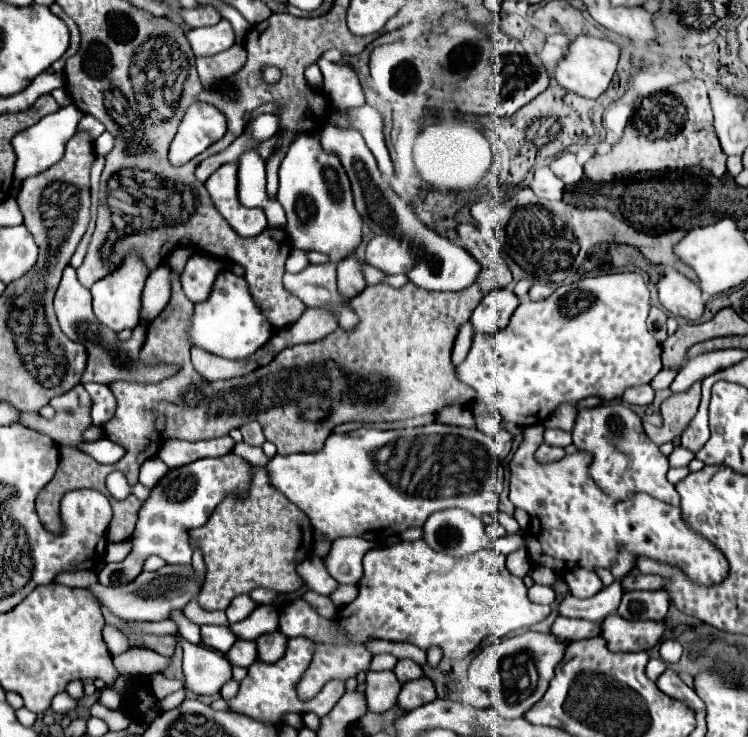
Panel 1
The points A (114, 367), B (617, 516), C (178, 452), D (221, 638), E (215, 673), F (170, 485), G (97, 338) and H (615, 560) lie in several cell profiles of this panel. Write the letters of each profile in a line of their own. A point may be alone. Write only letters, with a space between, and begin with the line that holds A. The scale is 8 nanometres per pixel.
A G
B H
C
D
E
F

